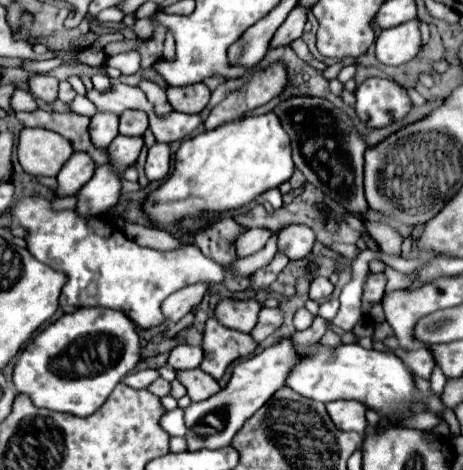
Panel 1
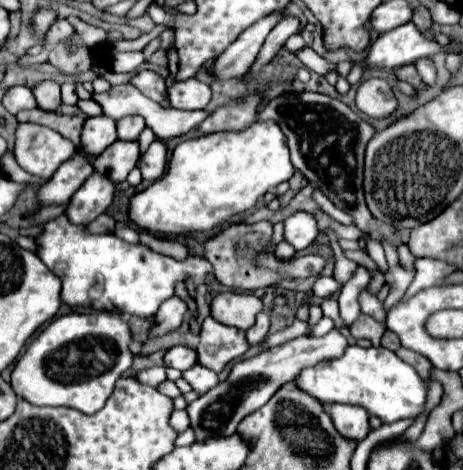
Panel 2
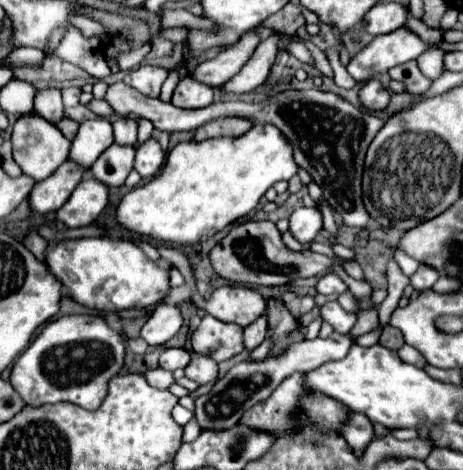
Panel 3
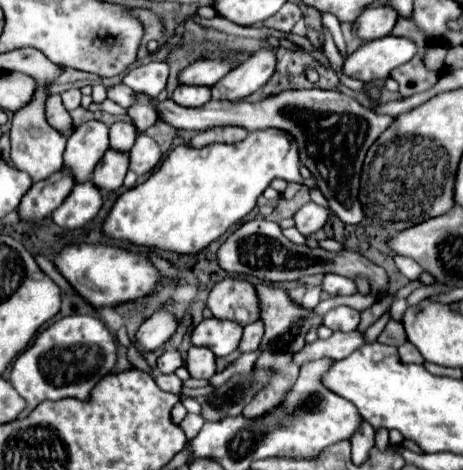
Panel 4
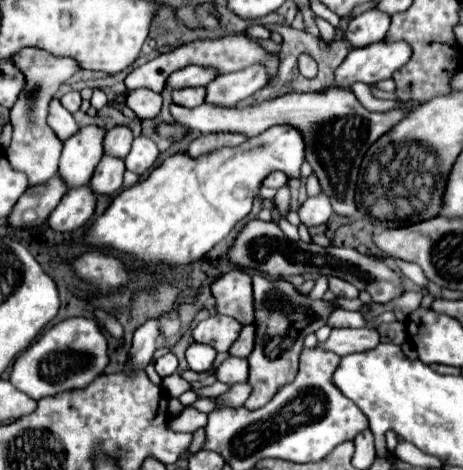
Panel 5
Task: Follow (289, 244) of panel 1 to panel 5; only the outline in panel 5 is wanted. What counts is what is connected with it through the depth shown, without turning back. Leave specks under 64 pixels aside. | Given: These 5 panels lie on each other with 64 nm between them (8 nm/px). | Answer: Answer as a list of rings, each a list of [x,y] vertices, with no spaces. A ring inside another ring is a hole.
[[[320,194],[320,196],[316,196],[316,198],[308,198],[308,200],[300,206],[298,216],[300,216],[300,222],[302,222],[306,228],[320,226],[320,224],[326,224],[328,218],[332,216],[332,206],[328,204],[328,198]]]

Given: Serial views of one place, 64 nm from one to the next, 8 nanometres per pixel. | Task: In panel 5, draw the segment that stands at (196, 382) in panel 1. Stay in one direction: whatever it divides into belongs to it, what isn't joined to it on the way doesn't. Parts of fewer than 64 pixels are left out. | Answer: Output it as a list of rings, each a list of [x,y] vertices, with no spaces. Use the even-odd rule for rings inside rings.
[[[190,344],[190,348],[186,350],[186,360],[190,370],[194,372],[206,372],[212,368],[212,362],[216,358],[216,350],[212,346],[206,344]]]

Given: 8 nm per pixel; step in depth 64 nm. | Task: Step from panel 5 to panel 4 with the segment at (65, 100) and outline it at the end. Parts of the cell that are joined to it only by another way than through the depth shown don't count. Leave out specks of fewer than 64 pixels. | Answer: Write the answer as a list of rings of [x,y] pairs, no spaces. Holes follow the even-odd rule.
[[[72,88],[72,90],[66,90],[66,92],[62,92],[62,100],[64,100],[64,106],[66,106],[66,110],[74,110],[74,108],[78,108],[80,106],[80,90],[78,88]]]

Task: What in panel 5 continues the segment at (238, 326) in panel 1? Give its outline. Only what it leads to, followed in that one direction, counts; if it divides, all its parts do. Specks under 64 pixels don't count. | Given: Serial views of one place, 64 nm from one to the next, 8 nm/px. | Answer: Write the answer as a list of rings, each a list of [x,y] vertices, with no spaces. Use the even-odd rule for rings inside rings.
[[[232,268],[228,274],[212,284],[216,312],[238,320],[242,326],[254,322],[252,280],[242,270]]]

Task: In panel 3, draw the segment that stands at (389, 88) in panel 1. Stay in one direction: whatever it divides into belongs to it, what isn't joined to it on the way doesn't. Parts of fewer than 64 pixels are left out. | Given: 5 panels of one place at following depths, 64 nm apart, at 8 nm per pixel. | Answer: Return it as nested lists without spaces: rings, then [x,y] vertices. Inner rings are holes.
[[[372,78],[368,80],[362,88],[360,88],[360,104],[372,112],[380,112],[386,110],[390,104],[390,92],[382,86],[380,80]]]

